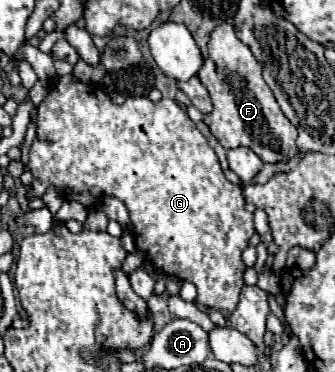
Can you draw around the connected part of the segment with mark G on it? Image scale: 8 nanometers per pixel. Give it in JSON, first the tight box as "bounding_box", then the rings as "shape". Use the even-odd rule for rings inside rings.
{"bounding_box":[28,75,254,311],"shape":[[[64,75],[60,77],[52,89],[48,91],[46,99],[40,103],[38,107],[38,121],[36,121],[38,129],[36,129],[36,139],[30,147],[30,161],[28,167],[34,175],[34,183],[32,187],[28,187],[30,197],[32,195],[42,195],[50,185],[58,187],[66,199],[74,199],[78,203],[82,203],[88,209],[94,209],[100,205],[100,197],[102,195],[116,195],[118,199],[124,201],[128,213],[130,213],[130,221],[134,225],[134,235],[136,235],[136,245],[140,247],[140,251],[150,253],[150,263],[154,265],[156,271],[160,271],[162,275],[170,275],[170,277],[178,277],[182,281],[190,281],[196,285],[198,295],[196,295],[196,303],[206,305],[206,307],[214,307],[214,309],[226,309],[226,311],[234,311],[238,305],[238,295],[240,289],[244,285],[244,263],[242,263],[242,251],[248,247],[250,237],[254,235],[254,225],[252,225],[252,215],[244,209],[244,195],[242,189],[234,183],[230,183],[218,163],[218,157],[214,153],[214,149],[208,145],[206,137],[198,131],[198,127],[194,125],[194,121],[190,121],[190,117],[186,115],[186,109],[182,109],[176,101],[172,99],[162,99],[158,103],[152,103],[148,97],[128,97],[122,105],[114,105],[110,101],[110,97],[98,87],[98,85],[86,85],[80,81],[74,81],[72,75]]]}

